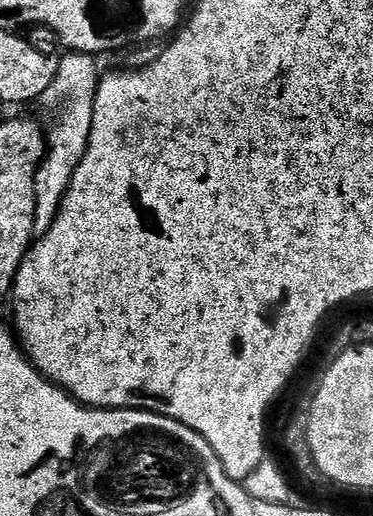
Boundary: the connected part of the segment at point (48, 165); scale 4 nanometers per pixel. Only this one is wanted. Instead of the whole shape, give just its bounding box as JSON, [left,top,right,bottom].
[34,52,102,235]

